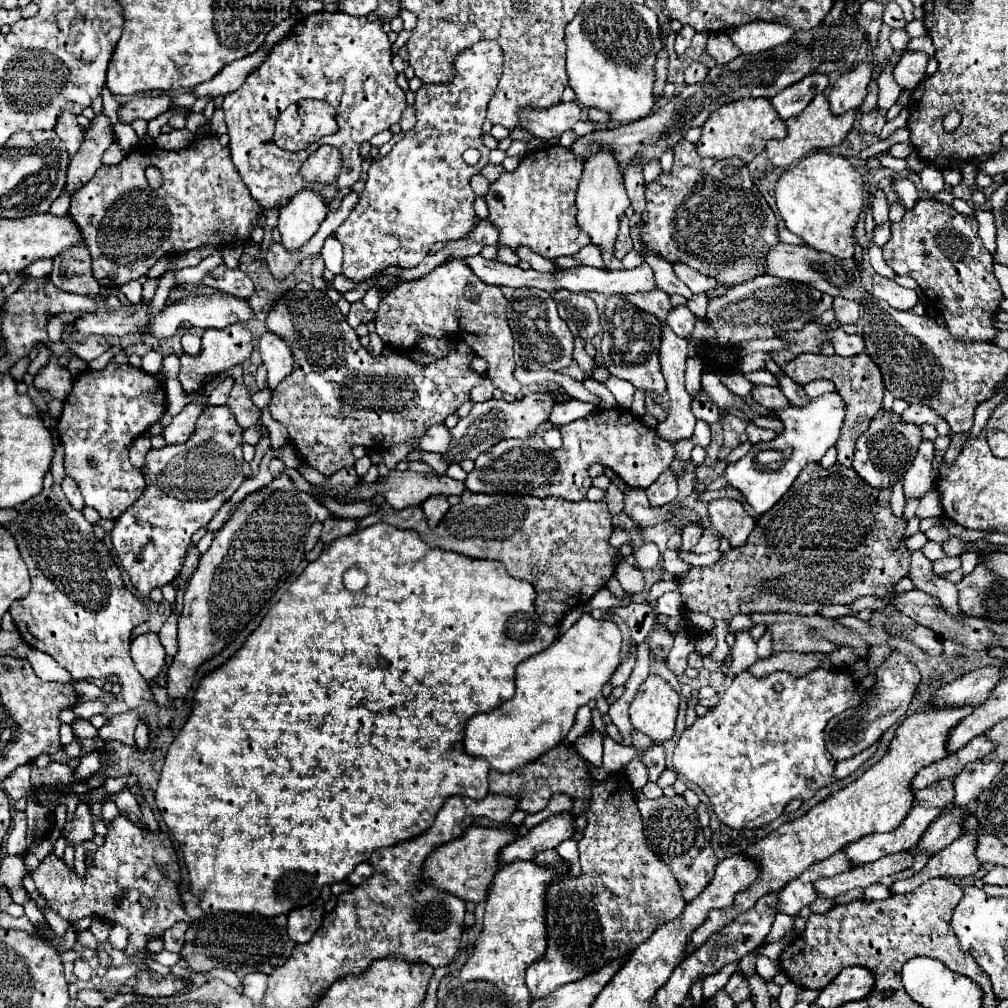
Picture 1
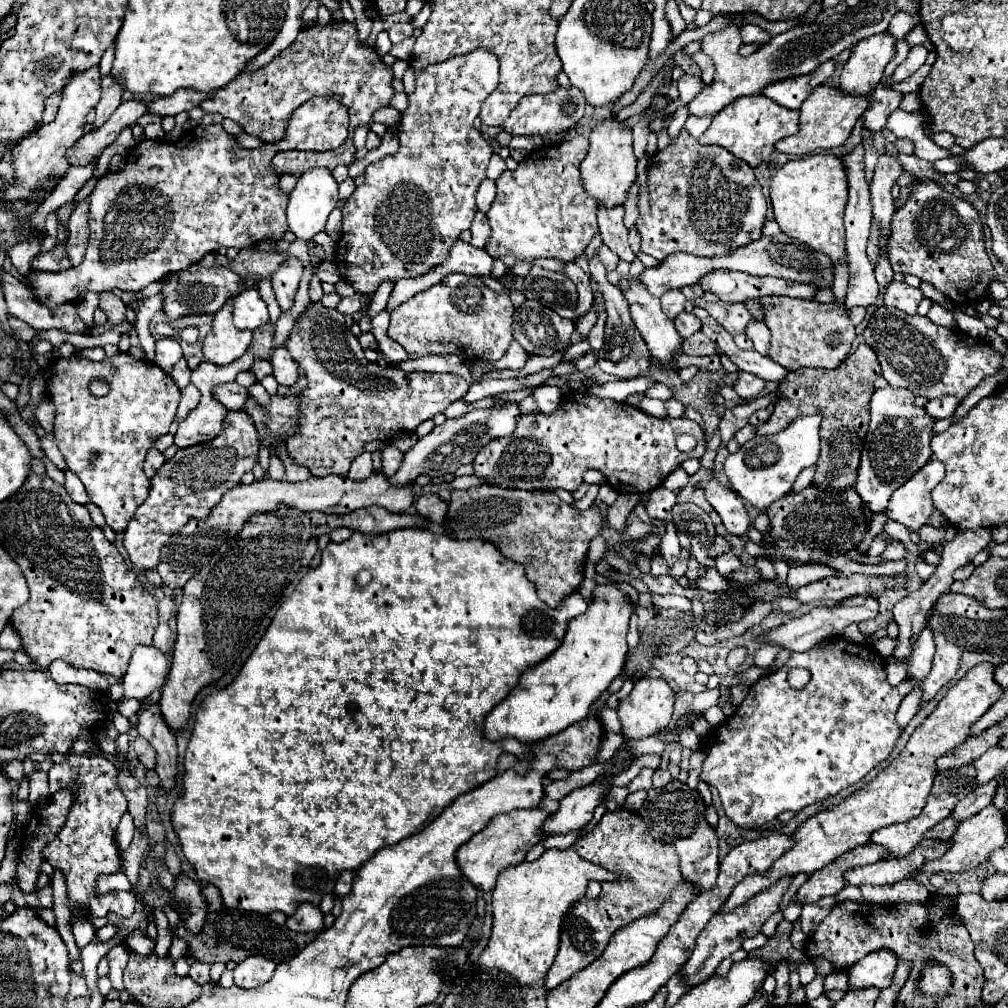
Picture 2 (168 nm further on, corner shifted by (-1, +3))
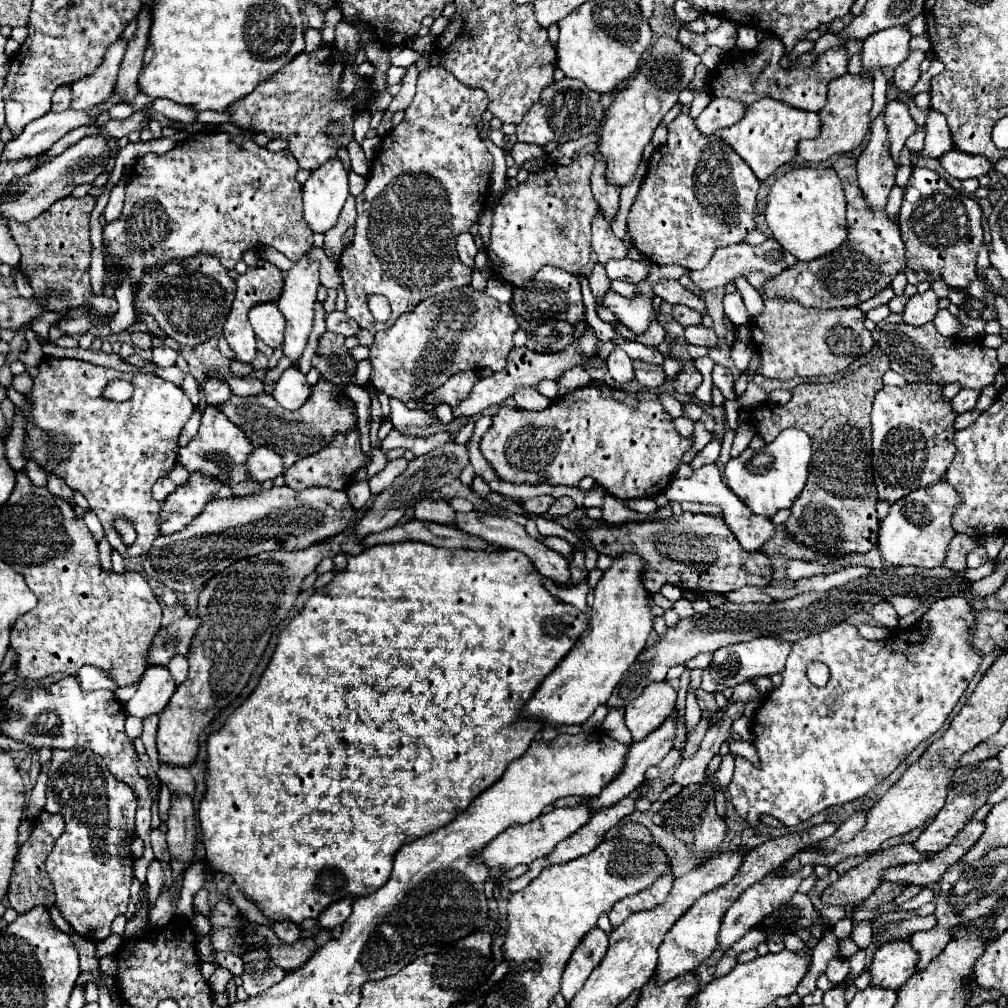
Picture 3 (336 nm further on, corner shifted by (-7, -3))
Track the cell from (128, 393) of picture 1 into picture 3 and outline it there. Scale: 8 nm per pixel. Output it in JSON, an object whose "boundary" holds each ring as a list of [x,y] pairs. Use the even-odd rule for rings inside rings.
{"boundary":[[[44,357],[40,363],[40,373],[34,377],[32,393],[28,395],[32,415],[36,423],[26,425],[26,443],[24,457],[32,457],[40,463],[44,471],[50,471],[66,481],[68,487],[78,489],[90,503],[90,509],[98,515],[104,533],[114,549],[122,553],[122,557],[136,557],[148,553],[152,541],[158,537],[158,511],[160,503],[152,497],[152,485],[158,477],[164,477],[176,463],[178,455],[178,435],[184,423],[190,419],[194,405],[186,397],[186,393],[170,381],[164,381],[156,375],[148,375],[142,371],[136,373],[120,373],[116,369],[98,367],[78,359],[56,359]],[[110,379],[124,379],[134,385],[134,393],[128,401],[116,403],[102,399],[102,389]],[[124,517],[132,523],[138,533],[134,545],[124,545],[120,533],[114,527],[114,521]]]}

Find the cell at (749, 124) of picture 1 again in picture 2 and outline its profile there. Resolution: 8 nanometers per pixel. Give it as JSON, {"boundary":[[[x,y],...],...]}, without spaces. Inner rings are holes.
{"boundary":[[[764,95],[738,97],[720,113],[716,113],[716,117],[712,117],[712,125],[698,137],[698,141],[704,145],[720,145],[738,159],[746,161],[750,167],[758,167],[774,153],[776,141],[798,131],[798,117],[798,111],[784,109],[782,105],[776,105],[772,99]]]}

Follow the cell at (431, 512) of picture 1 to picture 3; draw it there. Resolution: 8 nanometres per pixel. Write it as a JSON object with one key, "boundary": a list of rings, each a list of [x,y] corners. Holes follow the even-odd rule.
{"boundary":[[[422,499],[414,507],[414,517],[420,521],[434,521],[442,525],[454,525],[456,521],[456,511],[446,503],[446,501],[432,501],[432,499]]]}

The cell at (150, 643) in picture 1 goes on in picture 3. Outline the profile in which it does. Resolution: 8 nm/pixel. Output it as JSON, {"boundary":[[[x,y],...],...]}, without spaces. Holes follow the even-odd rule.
{"boundary":[[[158,665],[146,667],[136,695],[124,705],[126,715],[134,715],[142,719],[146,715],[160,713],[170,701],[174,689],[176,689],[176,683],[168,667],[158,667]]]}

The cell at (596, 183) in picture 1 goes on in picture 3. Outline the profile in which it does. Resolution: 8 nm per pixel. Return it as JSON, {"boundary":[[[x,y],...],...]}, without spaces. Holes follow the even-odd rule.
{"boundary":[[[660,37],[642,57],[640,75],[636,75],[626,89],[618,91],[610,109],[606,111],[606,123],[600,133],[598,153],[606,161],[606,181],[616,187],[632,183],[638,163],[642,159],[642,149],[650,143],[656,125],[662,117],[678,103],[680,89],[686,89],[694,79],[694,69],[700,57],[690,49],[682,47],[670,37]]]}

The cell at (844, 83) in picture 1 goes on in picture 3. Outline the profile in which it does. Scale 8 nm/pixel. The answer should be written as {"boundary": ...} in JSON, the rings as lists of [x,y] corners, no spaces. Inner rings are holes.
{"boundary":[[[890,27],[870,35],[862,47],[862,67],[866,77],[872,77],[876,69],[896,69],[902,61],[908,59],[908,41],[910,33],[906,27]]]}

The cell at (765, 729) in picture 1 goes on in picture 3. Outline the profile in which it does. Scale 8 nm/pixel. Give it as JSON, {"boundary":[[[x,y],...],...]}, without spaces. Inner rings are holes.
{"boundary":[[[954,595],[932,603],[914,629],[898,633],[900,643],[868,641],[848,623],[838,623],[824,633],[798,641],[788,655],[782,685],[772,689],[754,713],[752,745],[758,751],[760,767],[754,767],[740,755],[734,759],[736,769],[728,791],[736,813],[752,827],[760,823],[762,815],[772,815],[792,827],[832,805],[854,801],[872,791],[920,741],[928,739],[942,727],[958,699],[964,695],[964,689],[982,661],[982,655],[974,653],[968,645],[966,627],[972,625],[974,611],[970,611],[964,597]],[[810,661],[822,661],[828,665],[830,681],[826,687],[816,687],[808,681],[806,667]]]}

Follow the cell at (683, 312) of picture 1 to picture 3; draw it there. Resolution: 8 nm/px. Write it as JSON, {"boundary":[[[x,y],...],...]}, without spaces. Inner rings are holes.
{"boundary":[[[692,325],[684,329],[684,339],[692,345],[704,345],[704,347],[714,347],[718,343],[718,337],[712,329],[702,327],[702,325]]]}

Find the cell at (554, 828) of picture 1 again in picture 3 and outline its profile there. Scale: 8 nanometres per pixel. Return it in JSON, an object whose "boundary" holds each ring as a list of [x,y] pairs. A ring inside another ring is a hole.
{"boundary":[[[672,713],[672,715],[670,715],[670,717],[668,717],[654,733],[650,733],[646,739],[642,739],[642,741],[638,741],[638,743],[632,743],[630,749],[628,749],[628,755],[626,755],[626,761],[624,761],[622,771],[620,771],[608,785],[602,787],[600,795],[588,799],[588,803],[586,803],[588,809],[590,809],[592,813],[602,811],[602,809],[608,809],[608,807],[616,805],[620,799],[624,799],[626,795],[630,795],[632,791],[636,791],[638,785],[644,783],[644,771],[646,771],[650,765],[658,765],[658,763],[666,757],[666,753],[672,749],[674,729],[676,729],[676,727],[674,727],[674,713]]]}

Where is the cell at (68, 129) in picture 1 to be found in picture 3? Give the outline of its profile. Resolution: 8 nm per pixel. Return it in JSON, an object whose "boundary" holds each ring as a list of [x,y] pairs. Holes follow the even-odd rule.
{"boundary":[[[60,87],[52,97],[52,111],[66,111],[70,107],[70,87]]]}

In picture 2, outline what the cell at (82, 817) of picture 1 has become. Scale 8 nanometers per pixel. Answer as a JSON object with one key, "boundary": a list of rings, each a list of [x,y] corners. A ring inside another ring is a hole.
{"boundary":[[[82,753],[68,755],[62,763],[52,765],[48,779],[64,779],[60,789],[68,789],[74,795],[64,827],[42,851],[42,859],[66,879],[70,911],[84,911],[86,917],[106,917],[108,913],[130,917],[136,905],[134,891],[110,891],[106,895],[98,895],[96,891],[98,875],[112,875],[122,867],[120,849],[116,845],[116,827],[128,809],[128,801],[118,785],[118,769],[104,755]]]}

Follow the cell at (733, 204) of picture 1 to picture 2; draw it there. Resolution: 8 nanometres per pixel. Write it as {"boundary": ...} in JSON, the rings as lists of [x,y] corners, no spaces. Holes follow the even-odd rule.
{"boundary":[[[680,129],[678,137],[666,145],[666,149],[656,151],[650,157],[648,167],[648,199],[650,213],[640,215],[636,229],[642,239],[642,253],[664,261],[668,255],[684,251],[700,257],[714,257],[732,251],[734,247],[748,245],[762,235],[762,225],[766,221],[766,199],[760,183],[754,177],[754,169],[742,159],[724,151],[720,145],[700,145],[686,129]]]}

